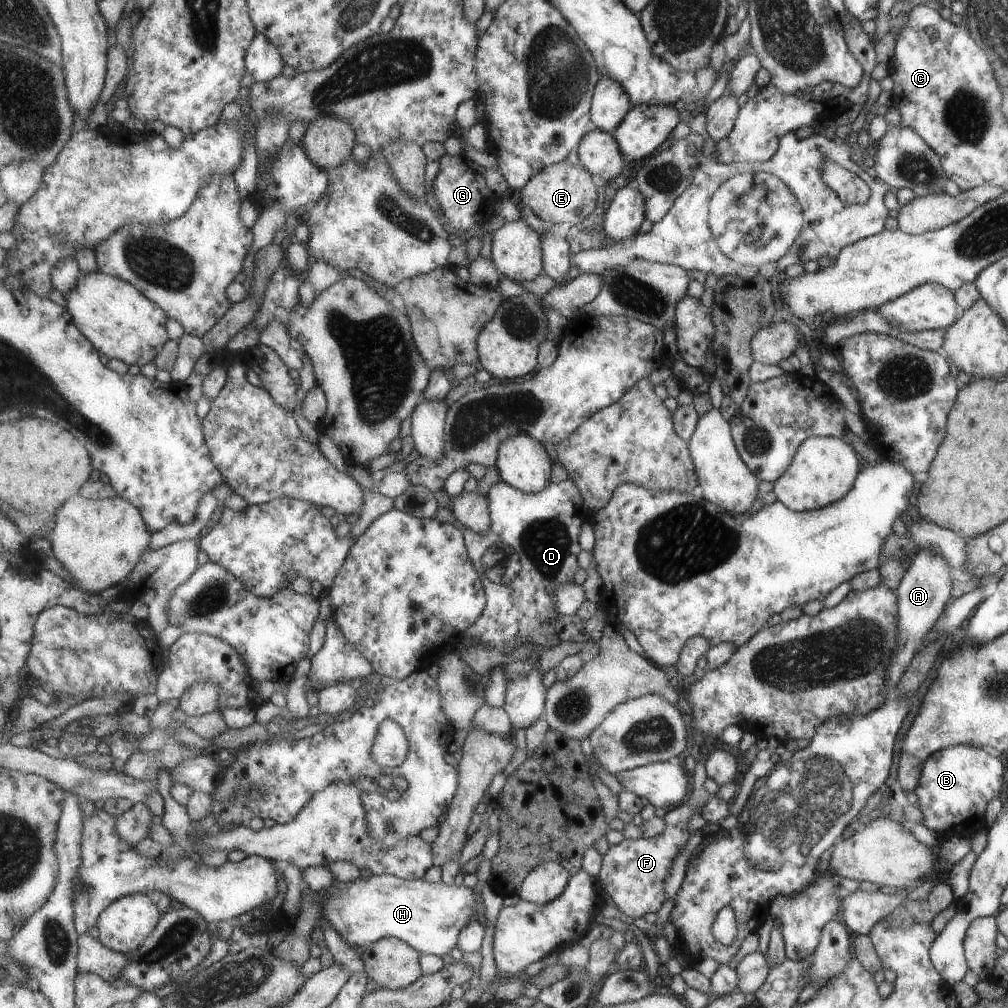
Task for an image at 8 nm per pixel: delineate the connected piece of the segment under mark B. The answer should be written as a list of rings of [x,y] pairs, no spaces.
[[[958,744],[932,753],[924,762],[919,782],[912,790],[917,796],[915,806],[922,812],[919,823],[932,830],[941,840],[949,839],[951,836],[970,837],[976,831],[985,828],[984,810],[989,800],[999,796],[999,790],[1003,784],[1001,776],[1003,776],[1003,768],[999,758],[985,754],[983,748]]]

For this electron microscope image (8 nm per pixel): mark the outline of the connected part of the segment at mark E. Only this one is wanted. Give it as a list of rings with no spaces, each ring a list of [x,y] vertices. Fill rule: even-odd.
[[[568,159],[548,166],[536,174],[520,190],[524,204],[542,220],[578,225],[596,212],[599,204],[599,190],[593,184],[592,172],[583,164],[573,164]]]

